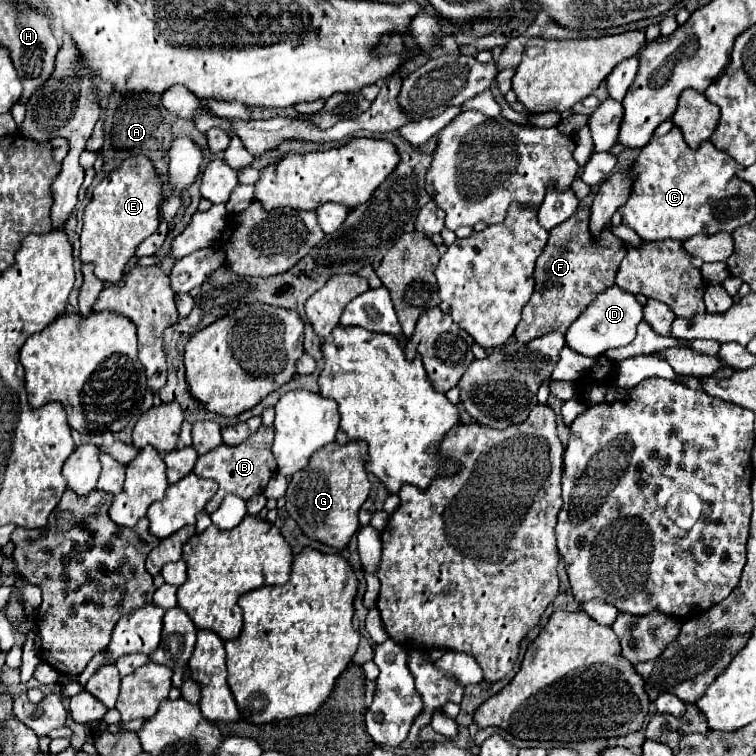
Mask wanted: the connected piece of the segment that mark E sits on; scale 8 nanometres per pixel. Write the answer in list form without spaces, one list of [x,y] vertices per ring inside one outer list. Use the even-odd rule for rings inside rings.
[[[145,156],[127,158],[117,170],[101,180],[83,214],[81,232],[81,262],[95,264],[95,276],[115,284],[125,270],[125,264],[135,256],[137,246],[159,228],[161,180]]]

